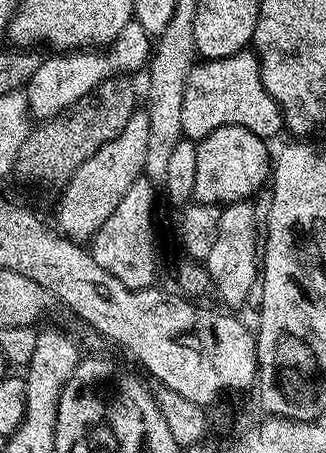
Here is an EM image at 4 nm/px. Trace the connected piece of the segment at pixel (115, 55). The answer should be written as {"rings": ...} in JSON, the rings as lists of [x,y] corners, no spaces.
{"rings":[[[130,20],[126,27],[103,51],[60,51],[45,56],[38,71],[26,86],[26,96],[31,116],[36,119],[57,117],[63,109],[69,109],[78,99],[82,99],[91,89],[102,84],[107,77],[133,75],[147,66],[154,48],[153,38],[136,20]]]}

